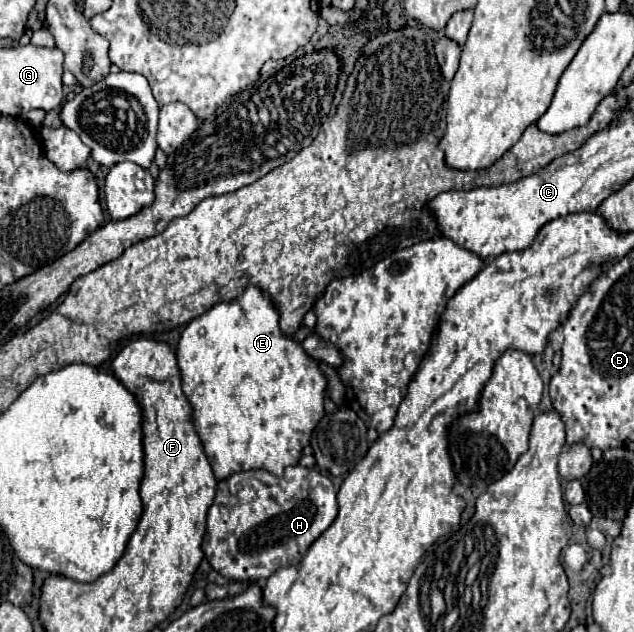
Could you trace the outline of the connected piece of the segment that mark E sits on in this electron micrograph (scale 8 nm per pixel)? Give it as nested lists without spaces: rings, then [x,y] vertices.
[[[249,286],[241,296],[237,296],[233,302],[221,302],[217,306],[213,306],[211,310],[207,310],[205,314],[197,316],[195,320],[191,320],[185,330],[181,332],[181,338],[179,338],[179,344],[177,344],[177,350],[175,350],[175,356],[177,356],[177,364],[179,364],[179,370],[181,370],[181,388],[193,408],[193,428],[195,432],[199,434],[201,438],[201,444],[203,444],[203,450],[211,462],[211,468],[217,476],[217,480],[225,480],[229,478],[231,474],[235,472],[243,472],[243,470],[253,470],[253,468],[261,468],[261,470],[267,470],[275,476],[281,476],[283,474],[283,468],[287,466],[295,466],[299,464],[299,456],[303,452],[303,448],[309,444],[309,438],[311,438],[311,432],[315,428],[315,424],[325,416],[325,410],[323,410],[323,398],[325,398],[325,388],[327,388],[327,382],[323,378],[323,374],[319,372],[319,366],[317,366],[317,360],[309,358],[307,352],[303,352],[301,344],[297,340],[291,340],[287,338],[281,330],[279,330],[279,312],[277,308],[271,304],[271,298],[261,292],[259,288],[255,286]]]

